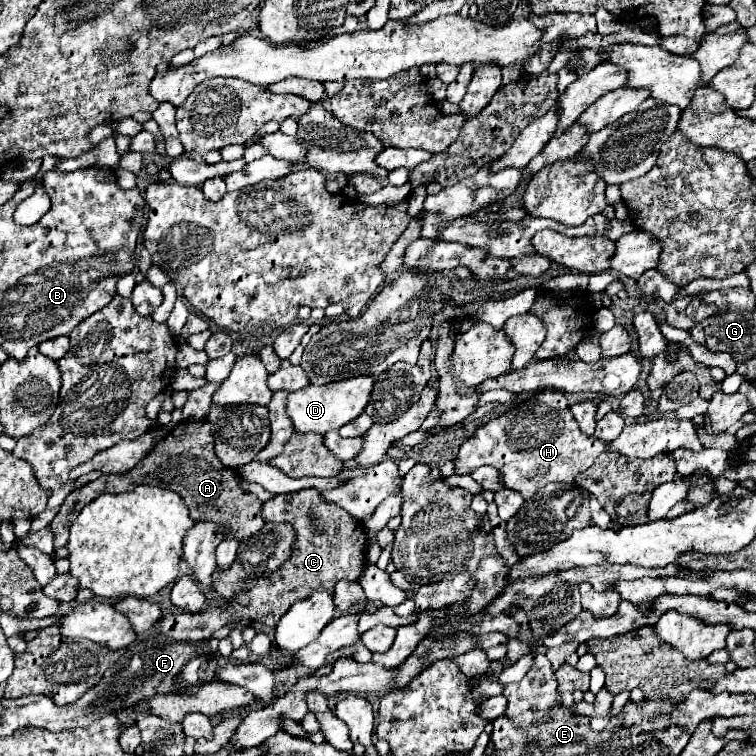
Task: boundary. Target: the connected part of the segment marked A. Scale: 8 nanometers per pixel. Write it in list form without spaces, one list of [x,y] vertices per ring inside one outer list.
[[[183,421],[165,439],[161,439],[151,449],[151,453],[145,459],[141,459],[137,467],[133,467],[131,471],[121,473],[121,475],[101,475],[97,481],[71,491],[51,523],[51,529],[55,533],[55,547],[63,547],[67,543],[71,521],[77,519],[77,515],[87,503],[95,501],[103,493],[133,491],[139,485],[155,485],[155,487],[163,487],[163,489],[179,493],[185,499],[193,521],[213,521],[217,525],[225,525],[229,527],[229,537],[241,543],[257,535],[263,529],[265,521],[261,519],[263,503],[253,493],[247,493],[241,489],[239,477],[241,477],[239,471],[223,467],[219,457],[215,457],[213,435],[211,435],[209,423]]]

